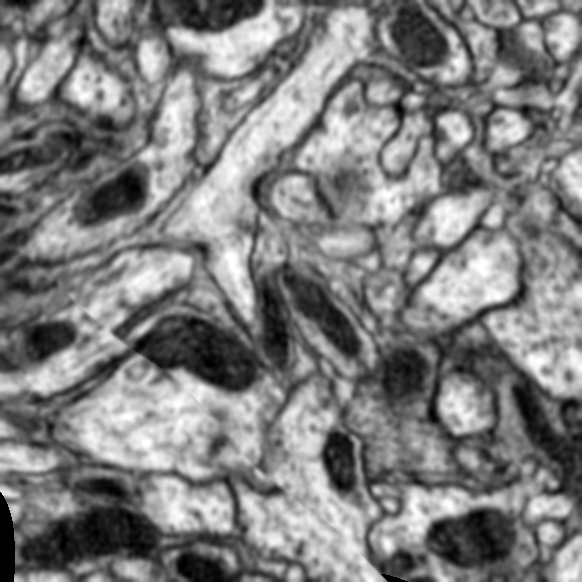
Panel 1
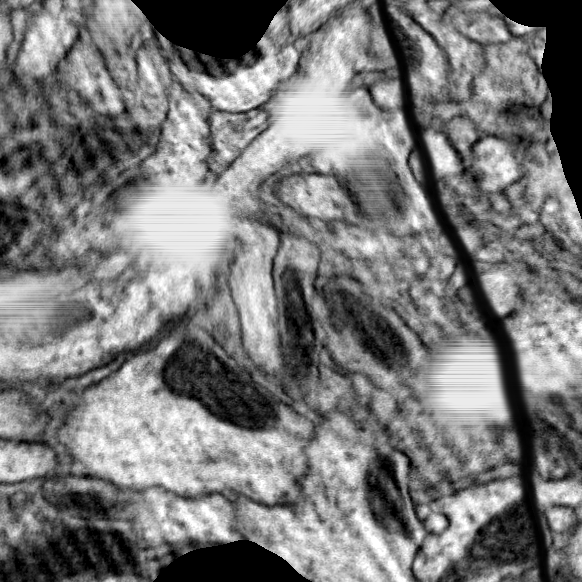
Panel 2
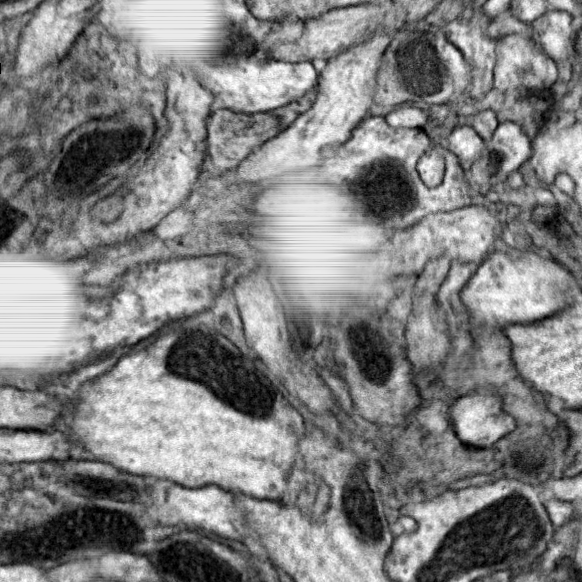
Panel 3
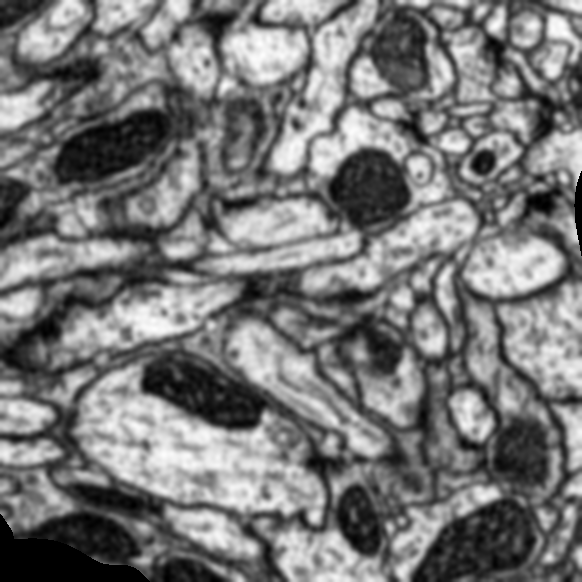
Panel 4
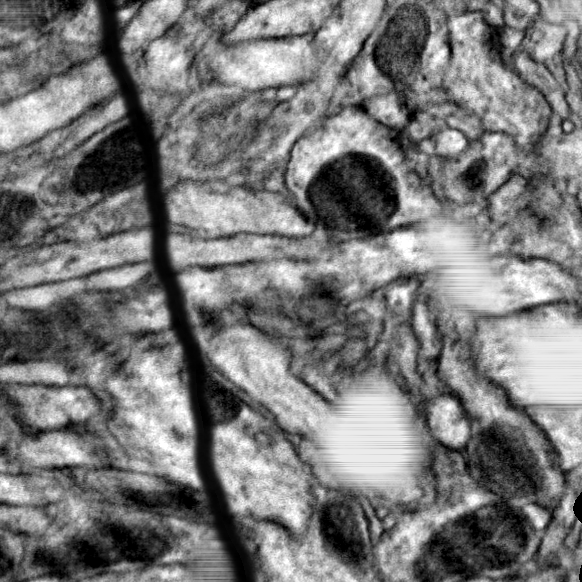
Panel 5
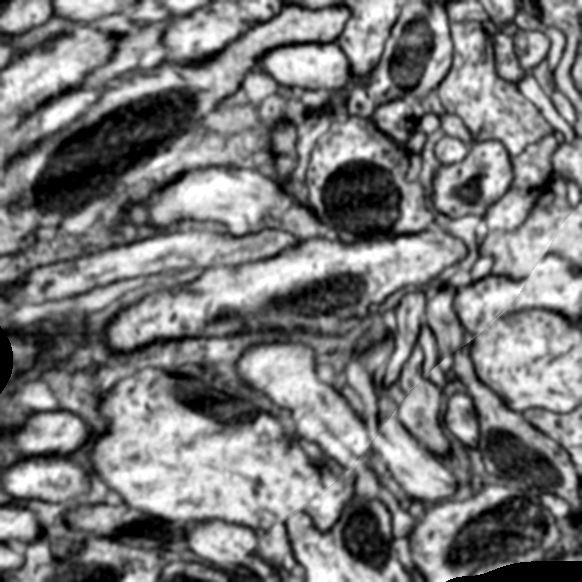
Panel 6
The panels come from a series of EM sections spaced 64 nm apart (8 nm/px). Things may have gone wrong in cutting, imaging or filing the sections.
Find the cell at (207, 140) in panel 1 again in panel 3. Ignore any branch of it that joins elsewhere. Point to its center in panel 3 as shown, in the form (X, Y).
(238, 133)

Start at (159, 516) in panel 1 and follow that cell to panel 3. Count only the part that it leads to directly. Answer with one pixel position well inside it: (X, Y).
(212, 509)

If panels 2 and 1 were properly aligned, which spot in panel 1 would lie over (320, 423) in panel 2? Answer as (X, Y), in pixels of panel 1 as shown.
(293, 392)

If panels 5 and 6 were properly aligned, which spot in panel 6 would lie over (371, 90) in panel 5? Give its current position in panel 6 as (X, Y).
(384, 102)

